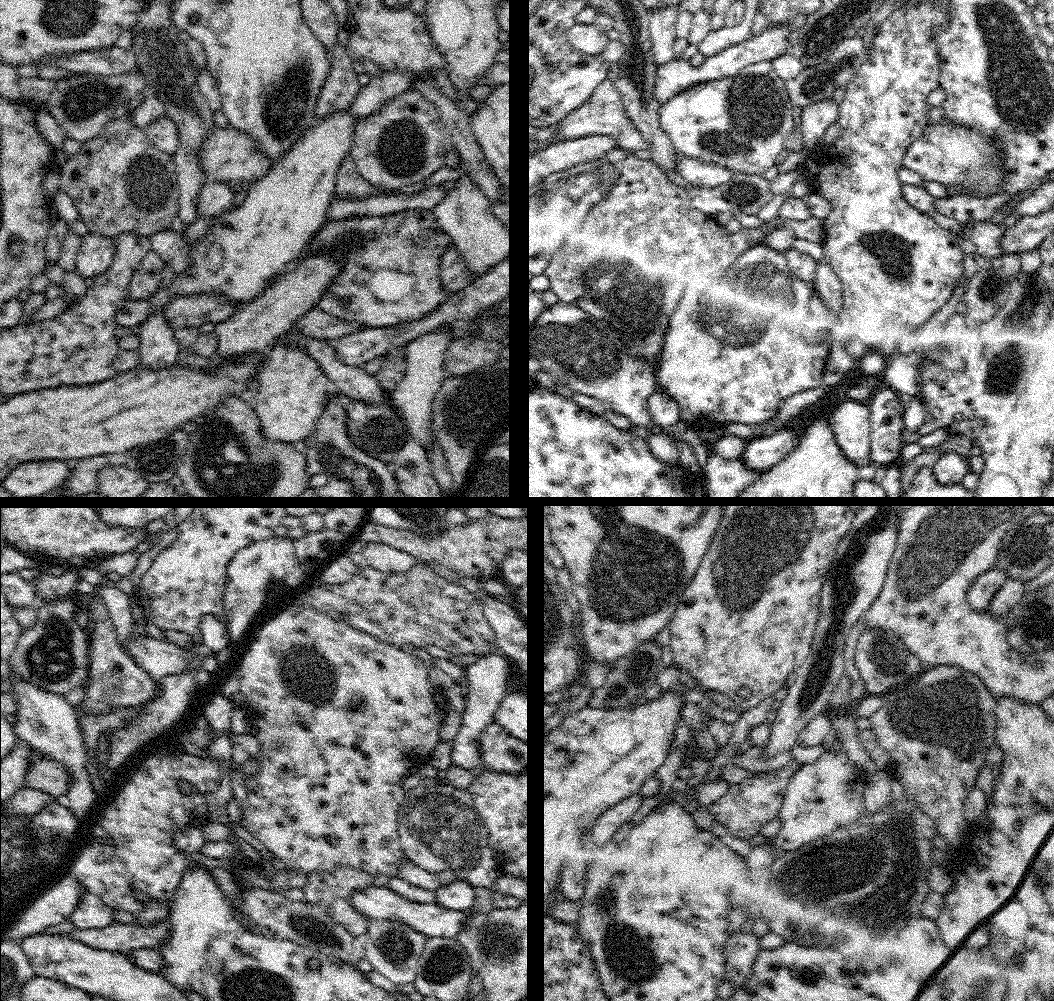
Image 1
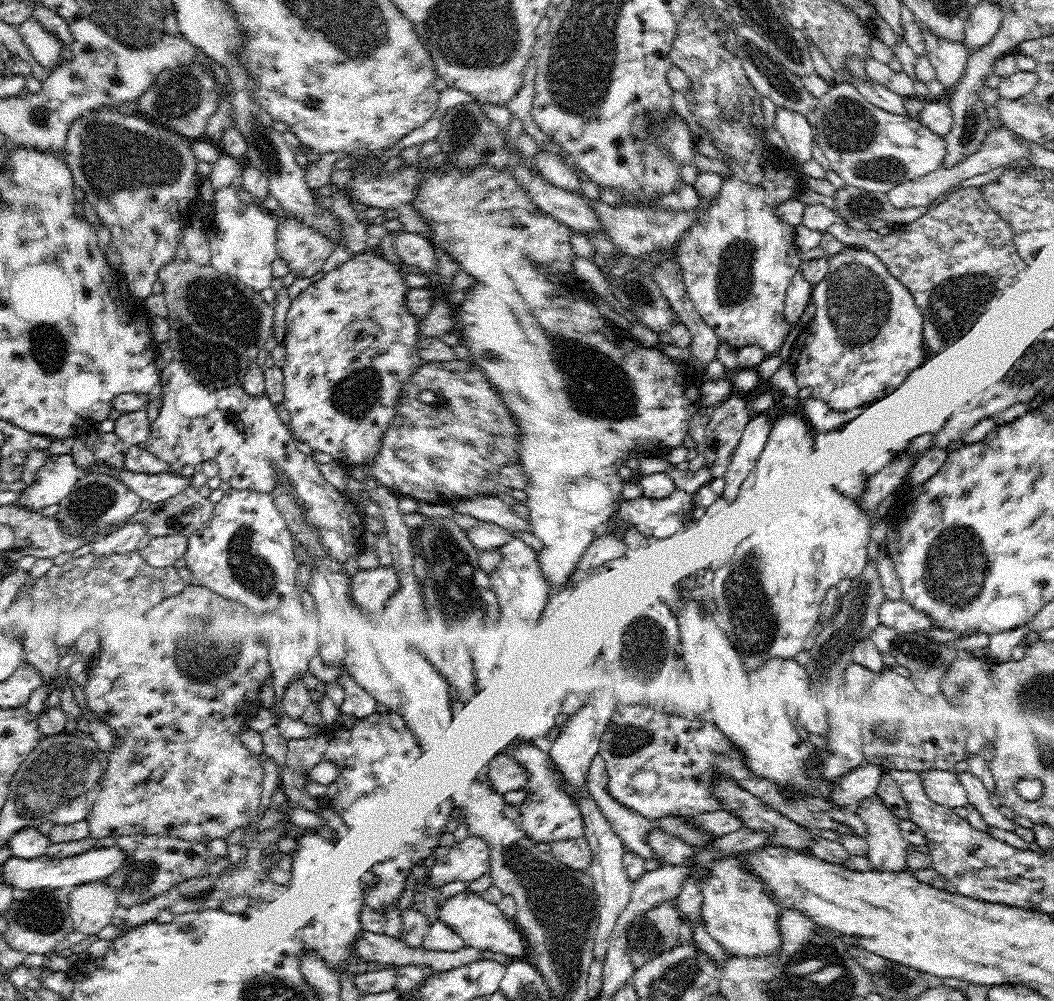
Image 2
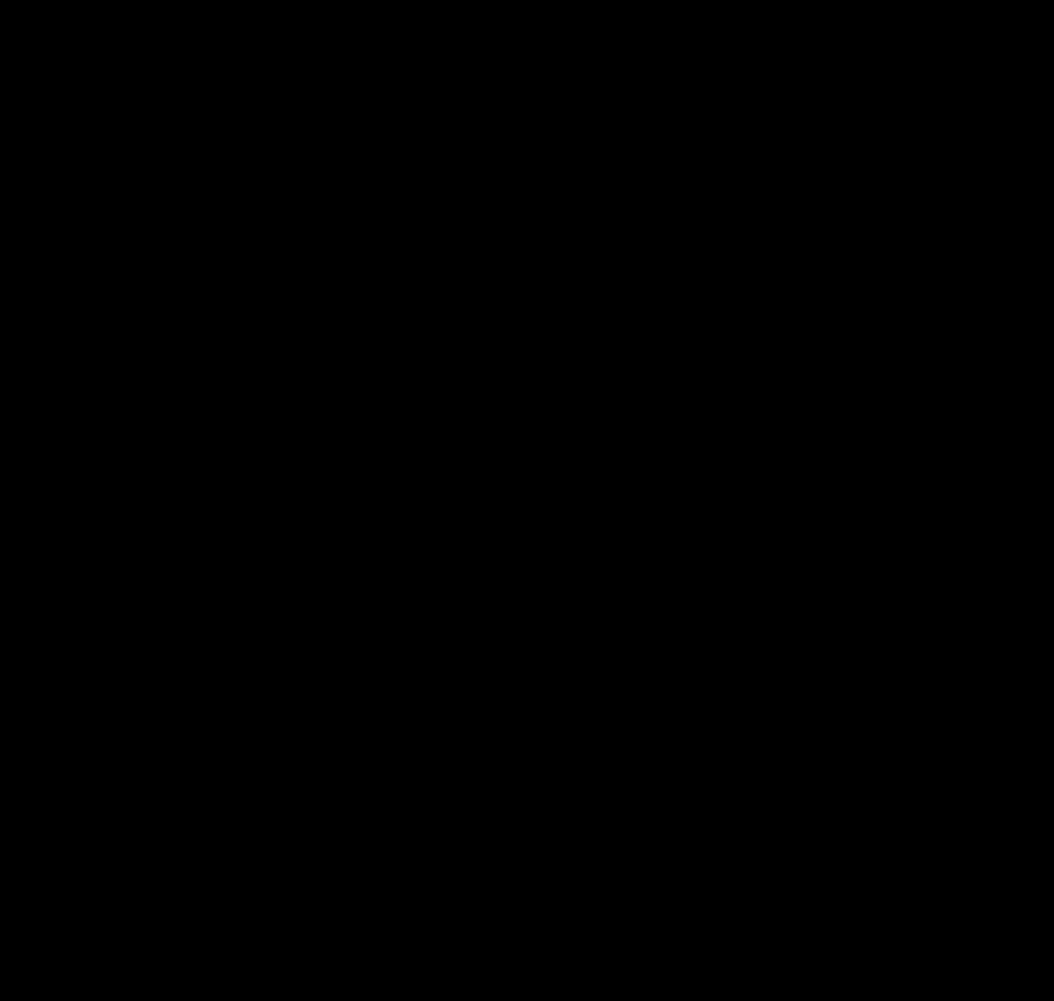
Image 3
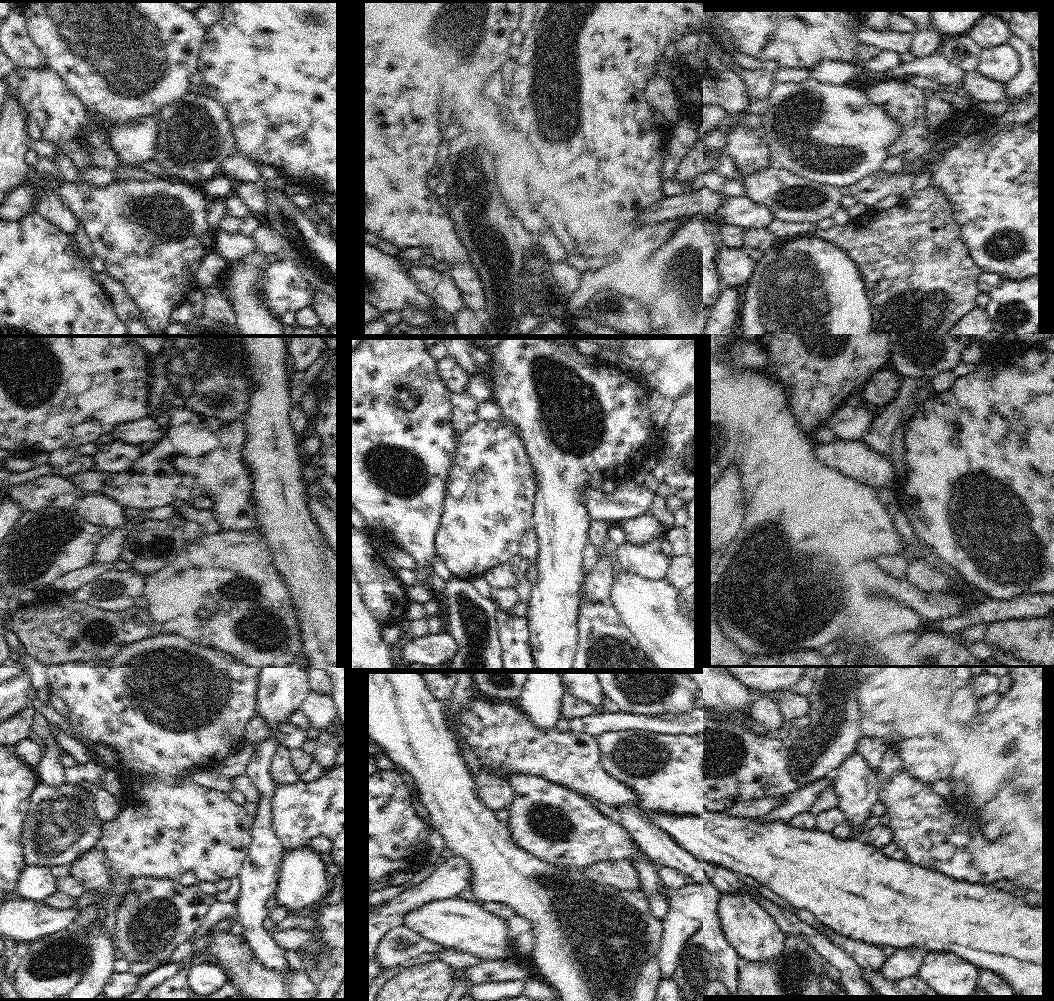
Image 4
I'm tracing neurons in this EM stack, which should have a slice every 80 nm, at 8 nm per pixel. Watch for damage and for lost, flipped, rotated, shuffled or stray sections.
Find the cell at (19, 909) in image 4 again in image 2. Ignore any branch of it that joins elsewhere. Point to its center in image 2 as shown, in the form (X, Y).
(44, 873)

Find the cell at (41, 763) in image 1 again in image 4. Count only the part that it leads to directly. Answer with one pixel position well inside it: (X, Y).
(496, 793)

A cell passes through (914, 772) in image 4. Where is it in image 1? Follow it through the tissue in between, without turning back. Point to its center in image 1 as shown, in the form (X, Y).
(95, 254)

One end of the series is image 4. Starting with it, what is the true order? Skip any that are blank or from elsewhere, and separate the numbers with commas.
4, 2, 1

